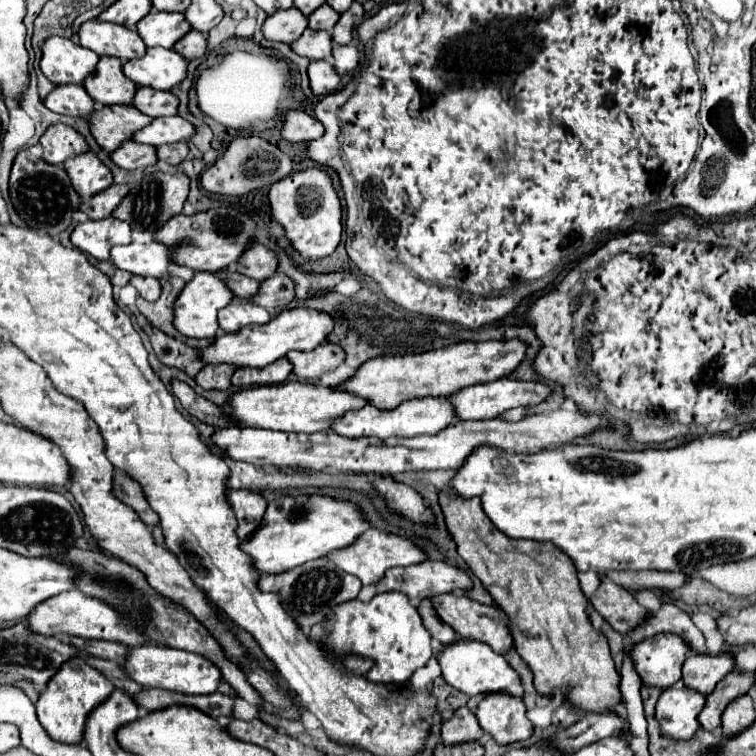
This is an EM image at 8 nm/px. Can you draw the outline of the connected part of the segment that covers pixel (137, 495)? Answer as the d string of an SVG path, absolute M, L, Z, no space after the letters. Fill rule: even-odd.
M115 469L115 479L113 481L115 481L117 497L123 499L123 503L131 505L139 513L139 517L145 525L151 527L151 525L159 523L159 515L151 509L145 493L143 493L143 487L135 479L131 479L125 471Z

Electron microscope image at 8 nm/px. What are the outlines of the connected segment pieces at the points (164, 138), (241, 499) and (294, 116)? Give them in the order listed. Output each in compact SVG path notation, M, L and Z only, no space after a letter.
M175 115L175 117L169 117L169 119L153 119L151 125L139 129L133 139L139 141L139 143L145 143L145 145L153 145L153 147L159 147L159 145L165 145L165 143L177 143L177 141L187 141L195 135L195 127Z
M227 491L227 501L237 517L237 537L245 539L257 529L267 503L259 493L253 491Z
M287 111L281 135L291 143L299 143L299 141L309 143L313 139L319 139L323 131L325 127L305 111Z

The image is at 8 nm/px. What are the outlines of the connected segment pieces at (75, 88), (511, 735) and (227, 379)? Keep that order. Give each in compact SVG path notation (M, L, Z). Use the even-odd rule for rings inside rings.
M79 84L57 85L45 97L45 105L55 113L85 119L89 119L89 113L95 111L95 101L89 99L85 87Z
M509 693L485 695L477 709L477 721L481 729L501 745L525 741L533 735L533 725L525 715L523 699Z
M219 363L219 365L205 365L195 381L203 389L229 389L231 387L231 377L235 373L235 365L231 363Z

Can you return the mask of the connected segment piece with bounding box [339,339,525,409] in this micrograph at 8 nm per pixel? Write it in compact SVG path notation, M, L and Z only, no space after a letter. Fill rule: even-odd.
M463 341L439 351L427 351L421 355L399 357L373 357L365 361L353 377L339 387L357 395L377 409L393 409L399 403L415 397L447 397L461 387L495 381L507 377L525 355L525 343L513 341Z

